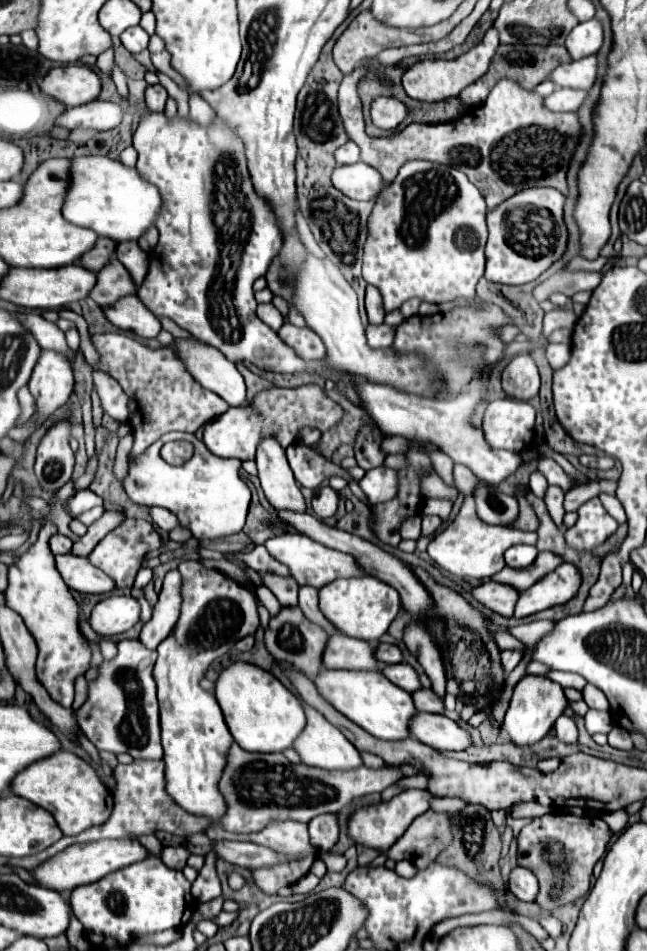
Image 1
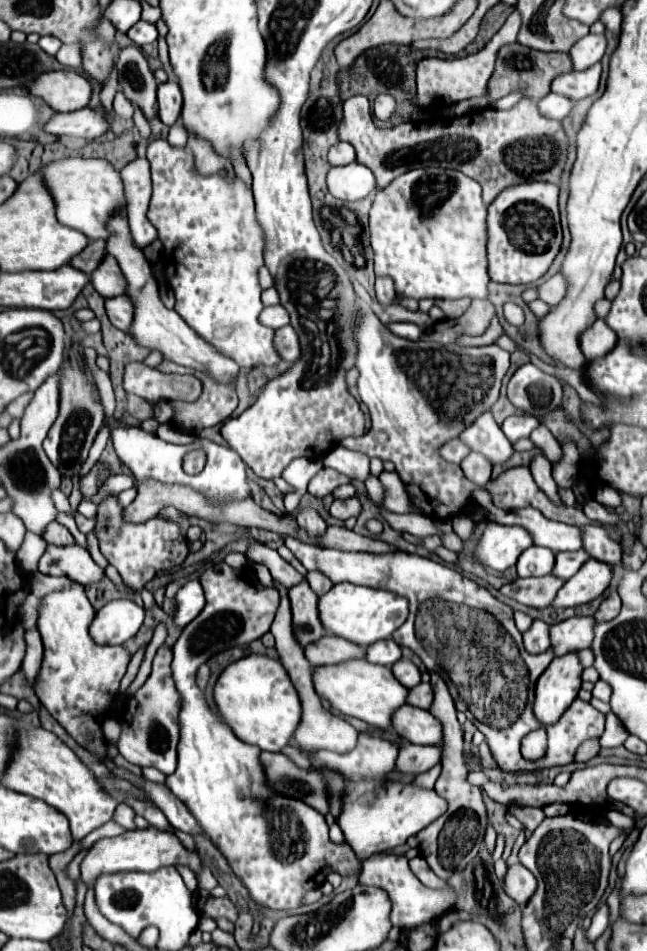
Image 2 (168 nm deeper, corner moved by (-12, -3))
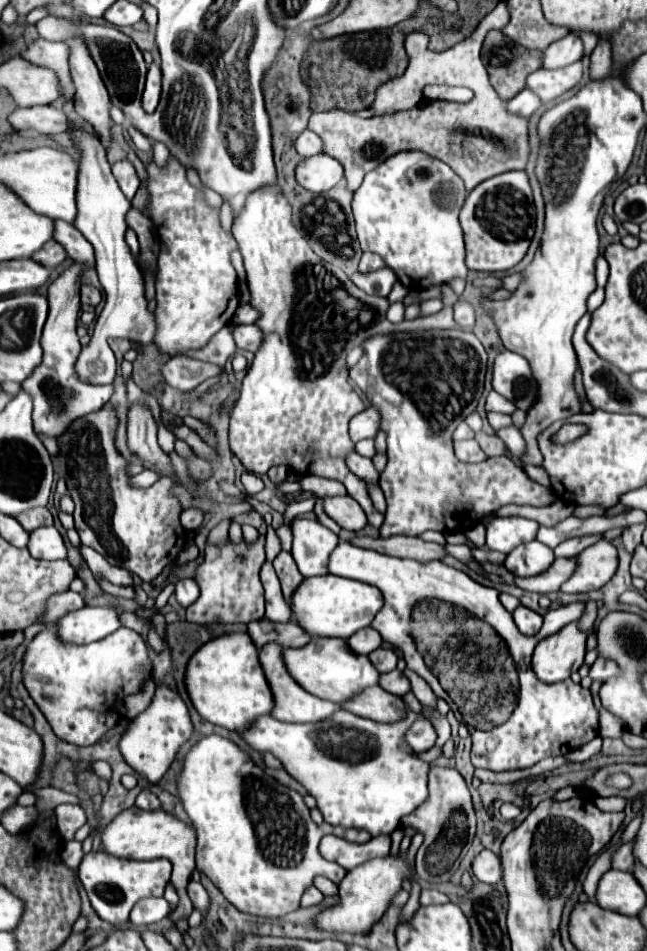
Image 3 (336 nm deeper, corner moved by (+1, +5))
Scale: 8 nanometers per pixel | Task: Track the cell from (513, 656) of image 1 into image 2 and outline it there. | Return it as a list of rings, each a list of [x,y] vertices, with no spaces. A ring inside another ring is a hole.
[[[534,619],[530,629],[524,633],[524,647],[528,653],[544,653],[550,647],[550,625]]]

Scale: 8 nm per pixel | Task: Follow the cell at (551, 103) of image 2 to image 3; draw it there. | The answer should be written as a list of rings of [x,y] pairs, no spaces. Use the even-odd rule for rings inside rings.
[[[523,89],[519,95],[507,101],[507,109],[523,117],[531,117],[539,107],[541,107],[541,99],[531,89]]]

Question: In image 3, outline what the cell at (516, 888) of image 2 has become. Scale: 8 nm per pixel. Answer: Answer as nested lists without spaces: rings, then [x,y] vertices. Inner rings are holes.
[[[483,849],[475,859],[473,859],[473,873],[479,881],[487,883],[487,885],[497,885],[503,879],[503,869],[501,869],[501,861],[499,857],[489,851]]]

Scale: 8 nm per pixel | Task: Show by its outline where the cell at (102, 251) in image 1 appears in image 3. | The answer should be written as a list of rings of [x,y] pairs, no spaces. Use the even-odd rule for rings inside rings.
[[[49,241],[47,245],[43,245],[43,249],[41,251],[37,251],[35,255],[33,255],[33,261],[37,261],[37,263],[41,263],[41,265],[45,265],[45,267],[57,267],[59,263],[63,263],[67,259],[67,255],[65,255],[65,249],[57,243],[57,241]]]

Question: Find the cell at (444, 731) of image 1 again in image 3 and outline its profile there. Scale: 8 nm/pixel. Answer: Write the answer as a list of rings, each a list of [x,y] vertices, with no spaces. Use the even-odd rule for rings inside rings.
[[[369,687],[363,693],[359,693],[355,699],[347,701],[343,709],[361,715],[365,719],[373,719],[379,723],[393,723],[405,717],[405,711],[409,709],[405,701],[397,695],[387,693],[381,687]]]

